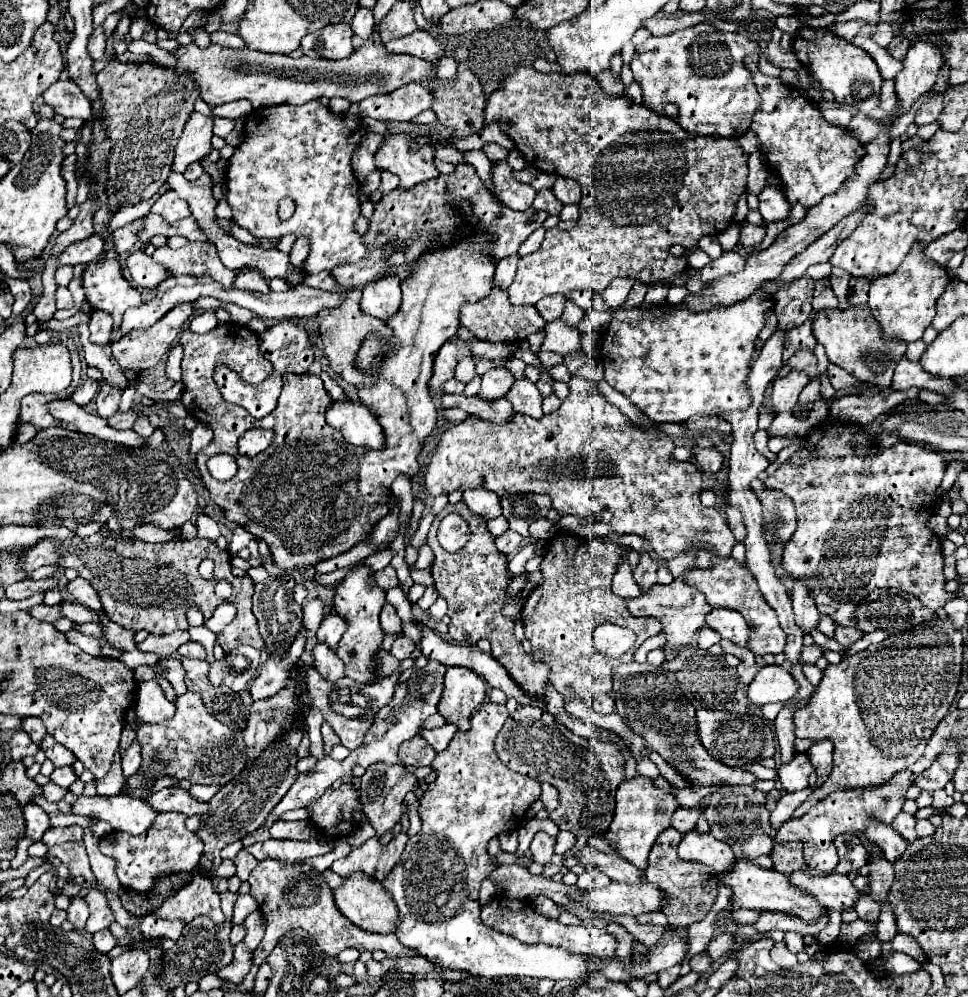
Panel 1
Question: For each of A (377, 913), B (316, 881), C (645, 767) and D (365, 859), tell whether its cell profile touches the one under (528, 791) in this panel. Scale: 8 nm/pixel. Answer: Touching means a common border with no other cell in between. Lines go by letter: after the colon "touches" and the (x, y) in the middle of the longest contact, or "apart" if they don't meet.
A: touches (395, 905)
B: touches (403, 944)
C: apart
D: touches (396, 862)

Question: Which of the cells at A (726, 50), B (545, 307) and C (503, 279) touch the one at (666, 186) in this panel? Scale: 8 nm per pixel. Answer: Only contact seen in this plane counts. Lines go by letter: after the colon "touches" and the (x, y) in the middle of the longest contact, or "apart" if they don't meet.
A: touches (700, 134)
B: touches (549, 295)
C: touches (514, 274)

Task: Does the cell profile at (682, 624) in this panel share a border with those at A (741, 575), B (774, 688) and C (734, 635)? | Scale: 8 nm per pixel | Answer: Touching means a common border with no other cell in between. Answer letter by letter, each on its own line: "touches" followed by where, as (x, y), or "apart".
A: touches (697, 588)
B: apart
C: touches (705, 616)

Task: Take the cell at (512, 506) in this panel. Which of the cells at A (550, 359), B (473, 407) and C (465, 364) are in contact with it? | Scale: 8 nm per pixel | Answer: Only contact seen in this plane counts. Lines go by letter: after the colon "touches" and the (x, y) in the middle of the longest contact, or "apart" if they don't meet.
A: apart
B: apart
C: apart

